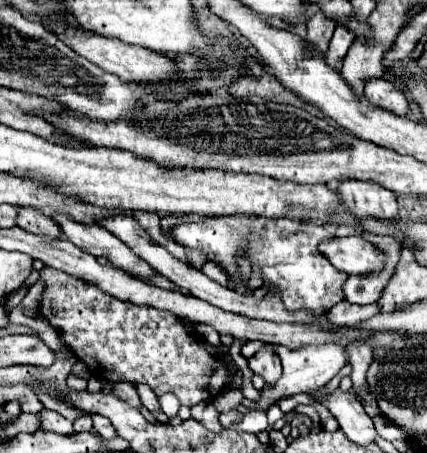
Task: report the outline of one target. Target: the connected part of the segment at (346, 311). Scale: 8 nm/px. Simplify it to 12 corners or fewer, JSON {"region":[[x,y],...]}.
{"region":[[338,302],[326,314],[334,324],[358,324],[376,316],[376,304]]}

